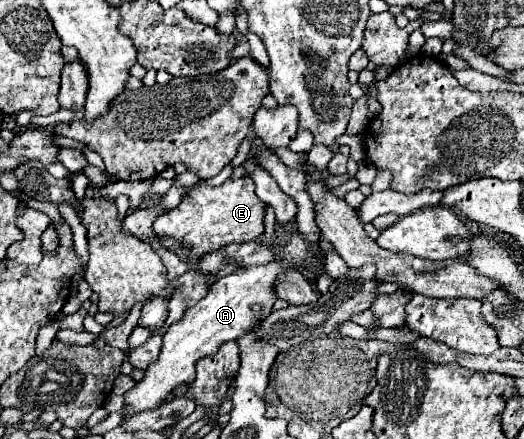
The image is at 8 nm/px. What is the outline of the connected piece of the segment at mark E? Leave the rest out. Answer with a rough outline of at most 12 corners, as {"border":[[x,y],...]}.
{"border":[[252,178],[196,184],[156,218],[194,256],[264,234]]}

